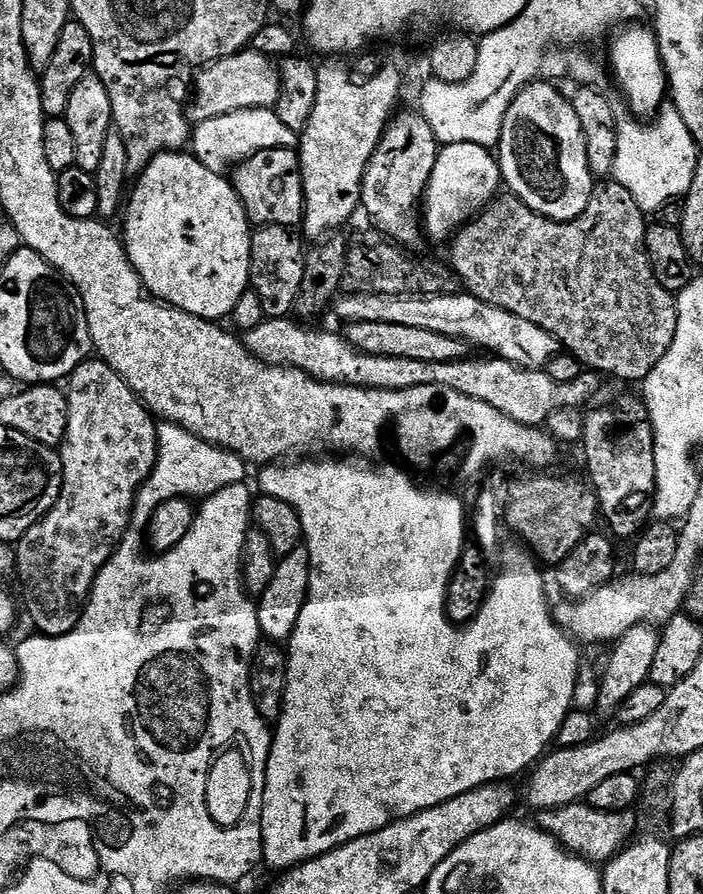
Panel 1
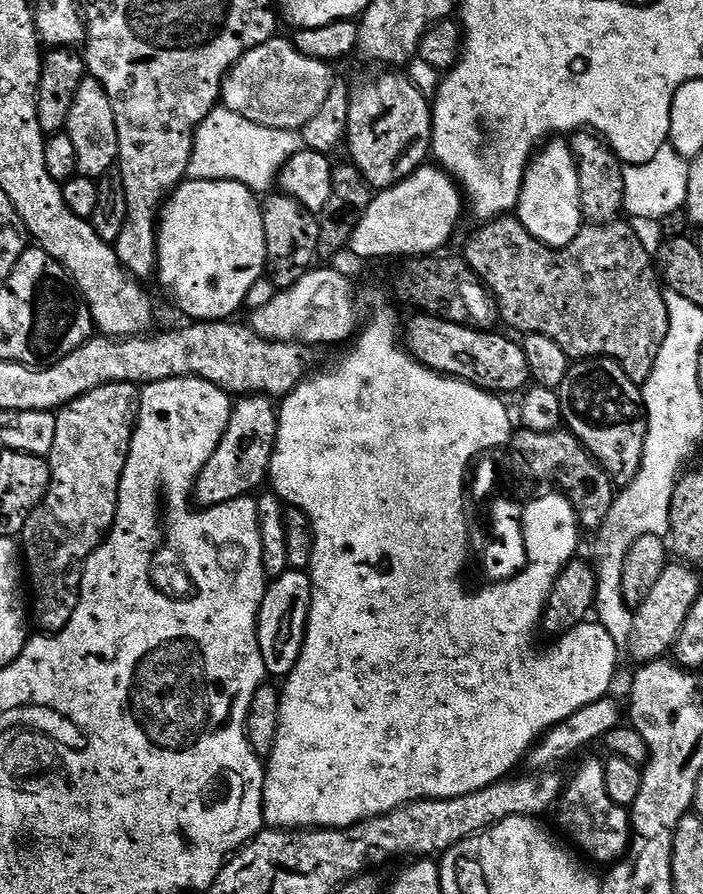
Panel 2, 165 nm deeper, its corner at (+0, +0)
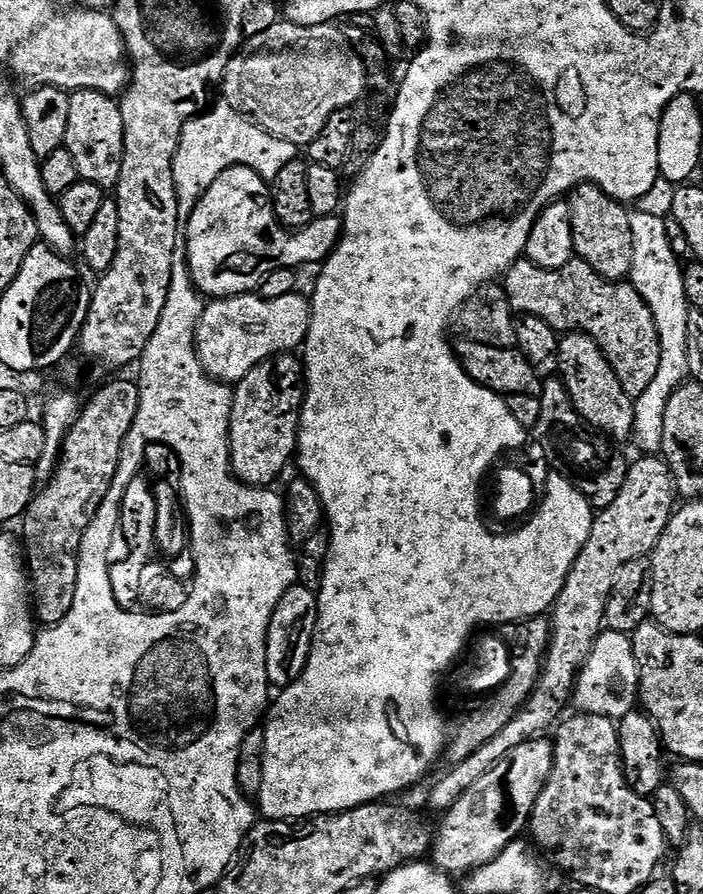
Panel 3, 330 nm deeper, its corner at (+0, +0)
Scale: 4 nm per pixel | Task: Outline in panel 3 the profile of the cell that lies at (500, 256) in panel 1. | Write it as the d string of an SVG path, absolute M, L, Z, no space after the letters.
M521 258L504 273L502 287L516 313L542 318L560 334L583 332L593 336L614 366L626 394L639 398L655 382L660 365L660 331L650 306L631 282L607 280L579 258L561 268L543 268Z

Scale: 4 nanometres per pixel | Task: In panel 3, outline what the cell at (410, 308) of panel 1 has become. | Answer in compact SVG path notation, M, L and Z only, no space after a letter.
M288 292L285 296L272 296L269 300L260 295L222 296L205 303L204 313L196 327L196 353L205 372L221 384L239 384L242 378L246 378L246 374L250 374L250 370L254 370L254 366L271 356L280 356L283 352L295 353L308 337L310 300L307 295Z

